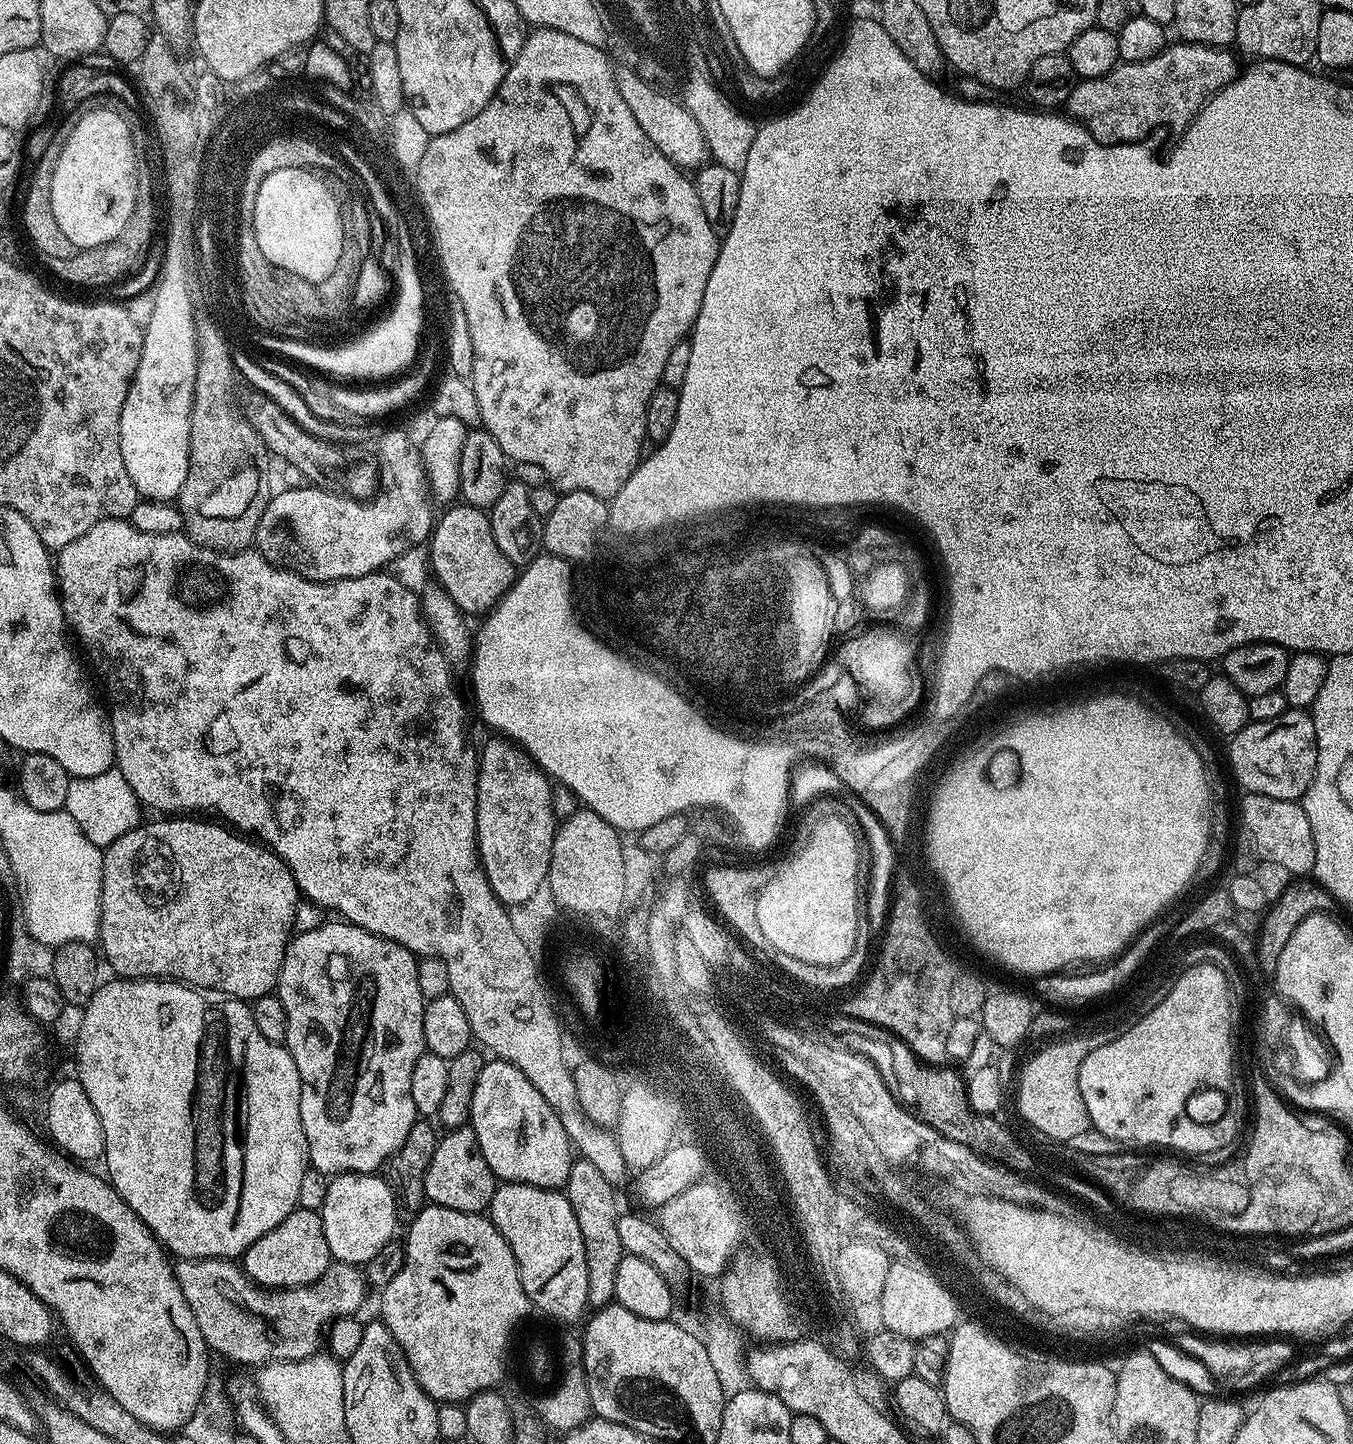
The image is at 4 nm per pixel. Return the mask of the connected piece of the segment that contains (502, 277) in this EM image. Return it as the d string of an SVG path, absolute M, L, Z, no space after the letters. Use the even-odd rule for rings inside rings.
M537 27L535 30L529 31L525 35L522 50L518 55L511 57L508 72L502 78L498 90L490 98L488 105L474 118L470 118L470 122L462 122L462 126L458 126L446 134L431 137L426 146L426 154L422 154L422 162L419 167L420 186L424 191L424 199L428 201L428 207L432 209L432 218L436 222L437 235L440 235L441 252L444 252L444 261L448 267L445 274L449 274L452 278L452 284L456 285L456 291L459 292L458 297L463 297L465 305L473 302L472 298L480 300L480 306L467 306L465 316L470 318L469 330L470 332L476 332L476 336L482 334L482 338L484 338L484 332L490 334L490 340L492 340L490 352L496 348L494 350L496 364L498 364L496 370L490 370L488 376L472 376L470 379L474 394L478 398L480 424L483 431L489 432L494 438L494 442L498 442L498 446L502 446L504 455L509 461L515 462L517 460L520 464L533 464L534 467L541 468L545 476L543 476L543 479L561 493L589 492L601 498L619 497L626 478L630 478L630 474L634 474L634 470L641 462L642 453L645 451L644 444L646 445L646 406L650 402L654 390L661 387L666 370L666 358L670 358L670 350L674 350L674 346L682 343L685 337L691 333L692 326L702 310L702 298L706 294L706 282L710 282L710 270L714 270L714 262L718 258L722 243L717 229L713 228L712 223L706 218L706 210L702 210L702 202L696 193L695 183L689 177L687 180L683 176L685 173L669 161L667 156L662 154L662 151L658 150L654 142L646 136L642 127L638 126L637 119L631 114L629 107L626 106L625 99L618 92L618 86L615 85L612 72L613 65L613 61L609 59L609 55L604 48L590 46L590 42L582 42L570 34L559 32L557 28ZM478 308L480 308L480 326L478 324L474 326L476 320L472 320L472 312L478 312Z

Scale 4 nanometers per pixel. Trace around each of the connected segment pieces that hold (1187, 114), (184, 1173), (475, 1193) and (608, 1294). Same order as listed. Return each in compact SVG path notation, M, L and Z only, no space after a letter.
M1176 42L1173 48L1172 45L1165 47L1164 51L1146 62L1133 64L1121 62L1116 65L1114 71L1102 78L1093 80L1089 84L1077 83L1076 92L1070 94L1068 99L1067 111L1089 132L1100 138L1119 138L1124 142L1139 142L1144 132L1148 132L1148 128L1154 126L1158 126L1161 130L1173 128L1176 134L1183 133L1192 119L1208 103L1208 99L1236 79L1238 67L1236 68L1236 60L1230 53L1231 51L1222 48Z
M112 978L109 984L101 983L97 987L95 994L90 998L90 1002L83 1005L82 1008L84 1017L82 1018L81 1033L78 1034L74 1045L74 1052L76 1052L76 1072L74 1072L74 1076L75 1079L82 1082L82 1090L86 1090L90 1103L94 1105L94 1110L98 1114L98 1118L102 1118L102 1134L106 1134L106 1146L104 1147L102 1164L108 1167L108 1172L106 1171L107 1179L110 1181L114 1191L124 1199L126 1206L130 1206L130 1210L134 1210L134 1214L138 1214L138 1218L142 1218L144 1225L152 1231L165 1249L173 1257L186 1260L240 1258L243 1257L244 1252L251 1244L258 1242L258 1238L262 1238L262 1234L274 1230L274 1226L278 1226L278 1222L282 1222L282 1218L289 1216L298 1207L298 1186L302 1182L302 1174L305 1168L309 1167L308 1143L306 1142L306 1134L302 1130L302 1114L300 1113L300 1075L298 1074L298 1066L294 1066L294 1058L289 1054L287 1047L284 1044L270 1042L270 1038L265 1038L258 1031L258 1025L255 1024L252 1017L252 1009L245 1001L224 998L219 1001L221 1004L211 1004L210 1001L203 1000L200 996L203 995L197 989L174 980Z
M471 1126L445 1131L437 1139L434 1158L430 1158L430 1166L426 1170L424 1179L424 1195L431 1203L450 1210L480 1214L491 1205L497 1187L496 1176L490 1170L490 1166L486 1166L486 1158L482 1158L482 1146L478 1146L478 1138Z
M583 1158L573 1159L568 1180L562 1189L578 1218L578 1230L582 1230L582 1246L586 1250L588 1271L588 1302L599 1310L613 1303L616 1291L614 1278L618 1275L618 1262L626 1255L622 1241L618 1239L618 1211L613 1181L602 1178L594 1162Z

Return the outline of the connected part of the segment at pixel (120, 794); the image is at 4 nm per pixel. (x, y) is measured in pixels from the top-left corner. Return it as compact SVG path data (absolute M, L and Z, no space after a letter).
M115 766L102 774L69 779L63 811L69 812L74 822L78 822L82 834L86 834L86 838L90 838L90 842L94 842L94 846L102 850L122 838L122 834L137 827L142 820L140 799L134 794L134 790L130 790L130 782L126 782L124 775Z

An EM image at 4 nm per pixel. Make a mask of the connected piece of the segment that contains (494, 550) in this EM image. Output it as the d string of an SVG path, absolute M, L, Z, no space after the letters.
M460 502L449 507L445 512L448 513L441 520L439 517L435 521L430 537L431 575L434 577L435 583L444 588L446 594L450 594L450 598L460 607L461 612L469 617L483 617L485 614L491 613L492 609L500 603L501 596L505 596L510 591L518 575L517 565L512 564L510 558L506 558L506 554L502 554L502 550L498 550L498 542L494 542L494 534L488 521L489 513L485 509Z

